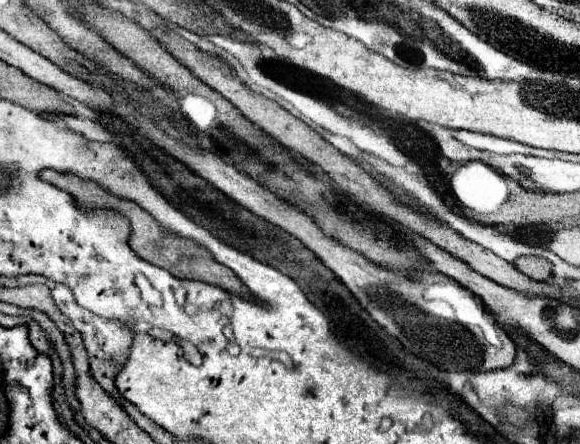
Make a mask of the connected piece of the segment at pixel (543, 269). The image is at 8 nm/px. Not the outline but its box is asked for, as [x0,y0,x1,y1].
[514,257,552,281]

